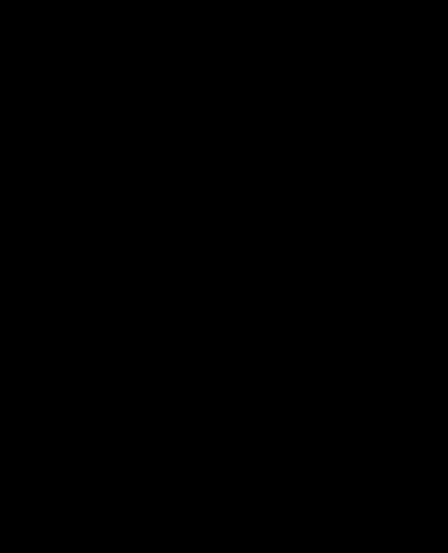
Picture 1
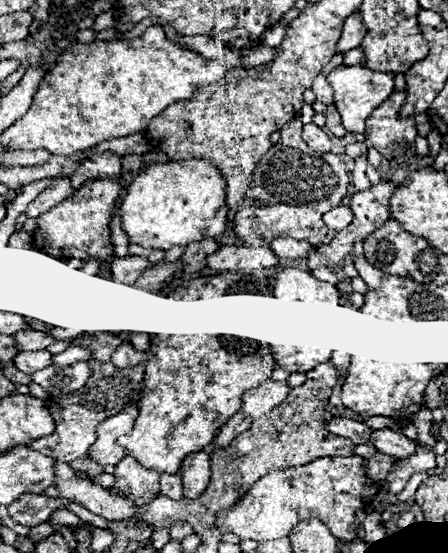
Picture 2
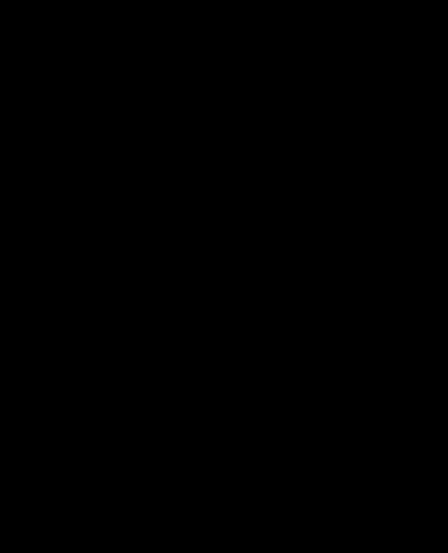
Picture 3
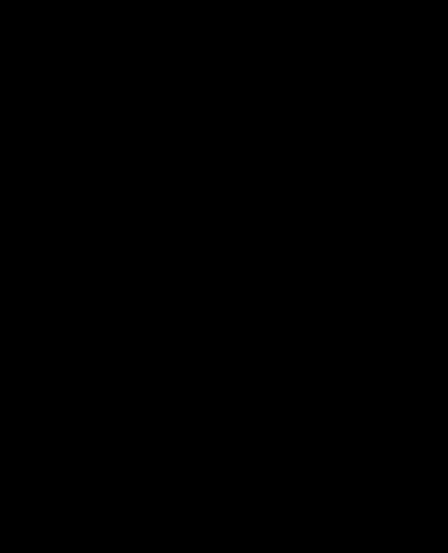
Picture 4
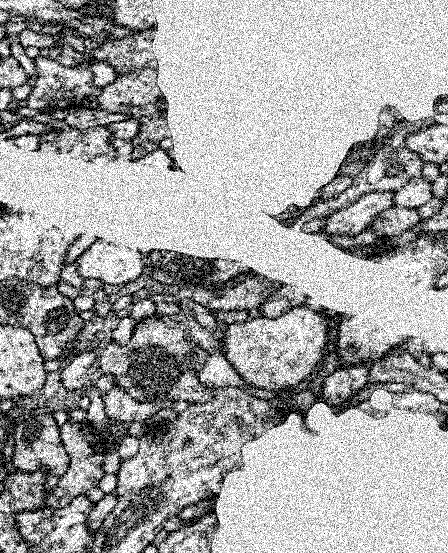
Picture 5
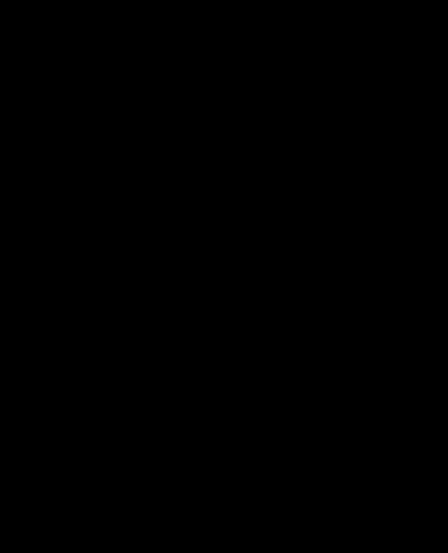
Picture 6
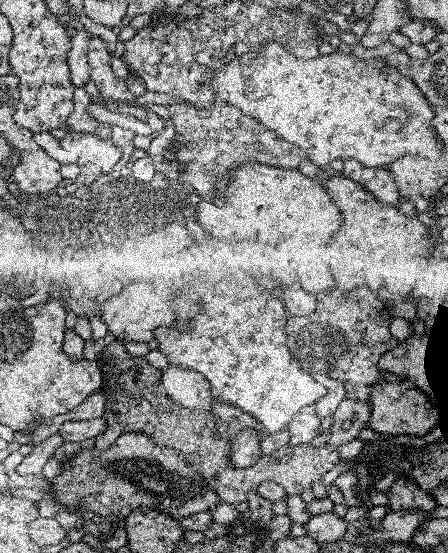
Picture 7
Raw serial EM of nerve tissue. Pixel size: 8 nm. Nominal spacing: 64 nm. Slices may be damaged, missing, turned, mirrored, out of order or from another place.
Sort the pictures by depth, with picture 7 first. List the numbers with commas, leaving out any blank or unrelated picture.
7, 2, 5

